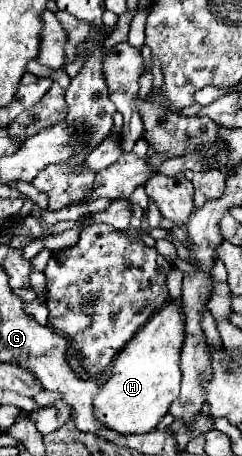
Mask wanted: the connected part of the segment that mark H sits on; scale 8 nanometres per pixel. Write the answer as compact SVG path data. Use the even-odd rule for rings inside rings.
M170 301L156 311L144 327L124 345L112 363L110 377L94 397L94 417L108 429L122 435L150 433L168 413L170 403L180 393L180 363L178 355L184 343L184 317L180 305Z

